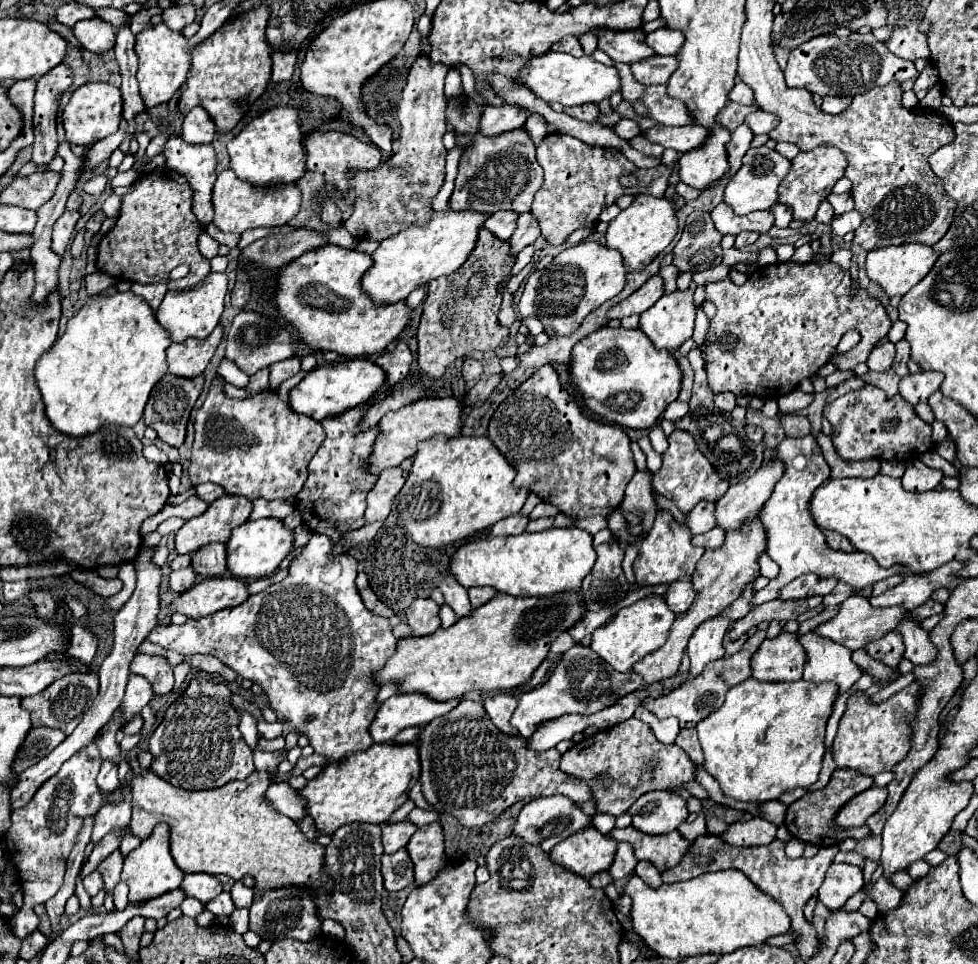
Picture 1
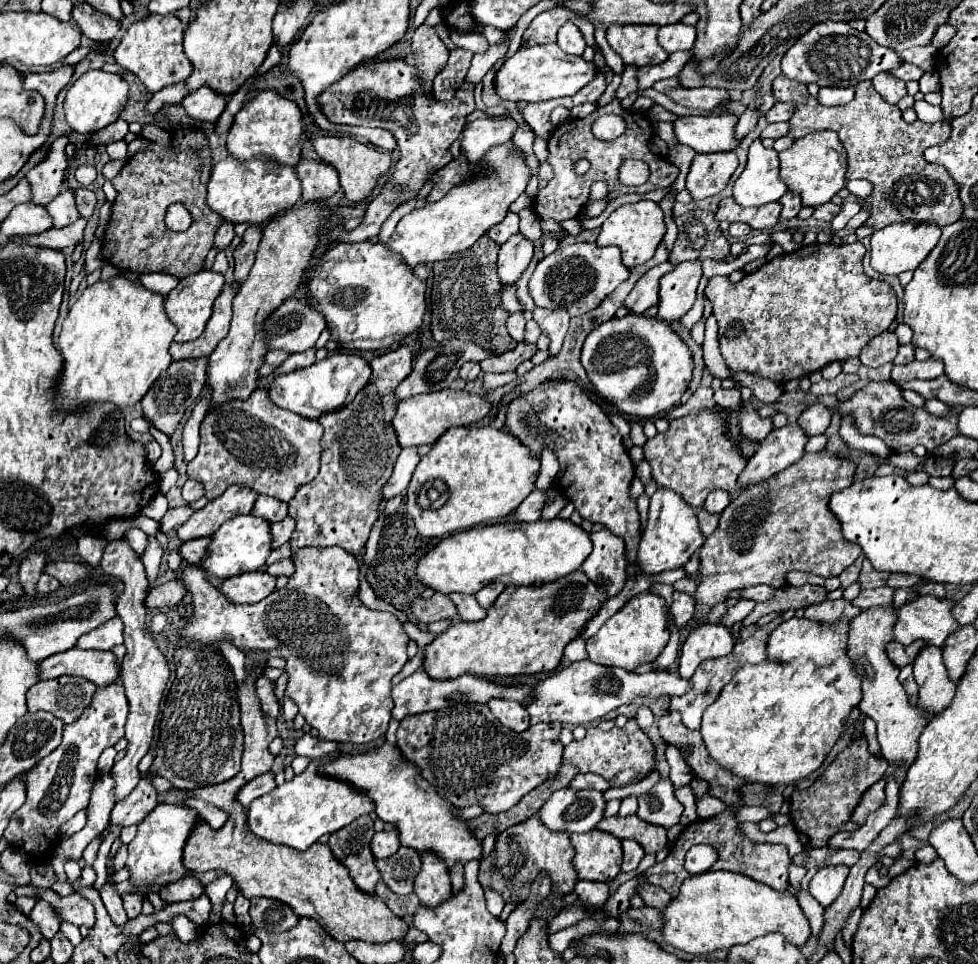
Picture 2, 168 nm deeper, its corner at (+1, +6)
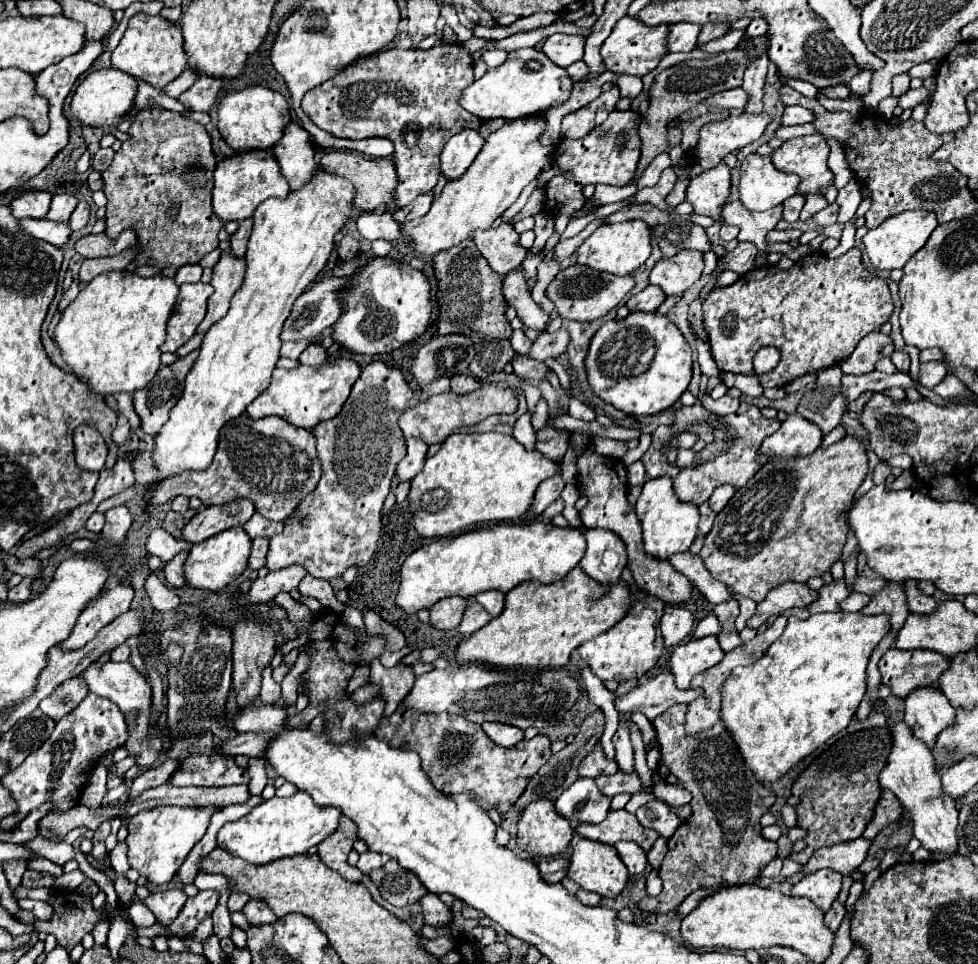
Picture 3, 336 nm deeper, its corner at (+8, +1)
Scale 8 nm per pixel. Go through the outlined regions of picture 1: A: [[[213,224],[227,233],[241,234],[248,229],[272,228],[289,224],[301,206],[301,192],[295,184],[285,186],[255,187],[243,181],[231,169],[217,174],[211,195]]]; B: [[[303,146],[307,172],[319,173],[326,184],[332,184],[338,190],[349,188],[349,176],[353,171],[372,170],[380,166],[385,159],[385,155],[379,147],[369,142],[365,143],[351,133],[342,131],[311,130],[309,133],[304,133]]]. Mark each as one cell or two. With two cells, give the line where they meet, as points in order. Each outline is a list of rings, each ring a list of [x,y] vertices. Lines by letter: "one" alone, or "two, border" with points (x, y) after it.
A: one
B: one

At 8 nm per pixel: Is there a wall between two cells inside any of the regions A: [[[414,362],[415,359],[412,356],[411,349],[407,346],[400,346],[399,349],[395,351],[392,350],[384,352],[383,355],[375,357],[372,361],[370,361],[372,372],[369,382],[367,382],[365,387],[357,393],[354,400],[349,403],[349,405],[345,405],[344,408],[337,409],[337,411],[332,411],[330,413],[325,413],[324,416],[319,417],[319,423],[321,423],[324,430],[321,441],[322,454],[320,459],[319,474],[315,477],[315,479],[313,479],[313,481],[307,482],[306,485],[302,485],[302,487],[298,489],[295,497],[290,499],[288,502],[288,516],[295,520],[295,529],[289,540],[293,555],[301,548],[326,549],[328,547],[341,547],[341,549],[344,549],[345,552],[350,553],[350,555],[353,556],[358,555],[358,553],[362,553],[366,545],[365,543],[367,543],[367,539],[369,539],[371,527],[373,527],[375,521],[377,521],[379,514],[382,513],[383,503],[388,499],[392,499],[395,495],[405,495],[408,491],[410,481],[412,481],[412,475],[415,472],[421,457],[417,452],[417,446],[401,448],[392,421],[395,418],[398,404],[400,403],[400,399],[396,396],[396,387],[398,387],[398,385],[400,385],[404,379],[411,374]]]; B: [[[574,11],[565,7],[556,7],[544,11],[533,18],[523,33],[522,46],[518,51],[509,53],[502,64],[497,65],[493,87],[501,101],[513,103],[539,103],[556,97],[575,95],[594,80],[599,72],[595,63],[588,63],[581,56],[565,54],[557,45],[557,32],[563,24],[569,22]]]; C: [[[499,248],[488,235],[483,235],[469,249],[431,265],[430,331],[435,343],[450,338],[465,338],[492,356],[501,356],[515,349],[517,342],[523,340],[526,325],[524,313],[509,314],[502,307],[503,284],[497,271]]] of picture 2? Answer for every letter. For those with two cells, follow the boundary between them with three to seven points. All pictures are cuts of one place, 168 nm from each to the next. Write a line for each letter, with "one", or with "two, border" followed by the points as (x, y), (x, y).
A: two, border (402, 448), (394, 462), (388, 480), (381, 489), (385, 500)
B: two, border (555, 43), (548, 42), (522, 46)
C: two, border (510, 314), (505, 321), (505, 326), (518, 341)

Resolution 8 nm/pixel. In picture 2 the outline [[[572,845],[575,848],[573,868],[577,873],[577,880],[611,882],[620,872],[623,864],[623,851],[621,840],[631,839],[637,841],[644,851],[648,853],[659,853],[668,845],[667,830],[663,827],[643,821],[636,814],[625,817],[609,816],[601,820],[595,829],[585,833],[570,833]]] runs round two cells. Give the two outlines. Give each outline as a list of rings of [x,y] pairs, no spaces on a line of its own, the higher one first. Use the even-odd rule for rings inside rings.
[[[619,814],[609,816],[602,819],[596,829],[611,833],[620,840],[637,841],[647,854],[657,854],[668,846],[667,830],[643,821],[636,814],[625,817],[621,817]]]
[[[591,829],[585,833],[570,833],[575,848],[573,868],[577,880],[611,882],[623,864],[621,840],[611,833]]]

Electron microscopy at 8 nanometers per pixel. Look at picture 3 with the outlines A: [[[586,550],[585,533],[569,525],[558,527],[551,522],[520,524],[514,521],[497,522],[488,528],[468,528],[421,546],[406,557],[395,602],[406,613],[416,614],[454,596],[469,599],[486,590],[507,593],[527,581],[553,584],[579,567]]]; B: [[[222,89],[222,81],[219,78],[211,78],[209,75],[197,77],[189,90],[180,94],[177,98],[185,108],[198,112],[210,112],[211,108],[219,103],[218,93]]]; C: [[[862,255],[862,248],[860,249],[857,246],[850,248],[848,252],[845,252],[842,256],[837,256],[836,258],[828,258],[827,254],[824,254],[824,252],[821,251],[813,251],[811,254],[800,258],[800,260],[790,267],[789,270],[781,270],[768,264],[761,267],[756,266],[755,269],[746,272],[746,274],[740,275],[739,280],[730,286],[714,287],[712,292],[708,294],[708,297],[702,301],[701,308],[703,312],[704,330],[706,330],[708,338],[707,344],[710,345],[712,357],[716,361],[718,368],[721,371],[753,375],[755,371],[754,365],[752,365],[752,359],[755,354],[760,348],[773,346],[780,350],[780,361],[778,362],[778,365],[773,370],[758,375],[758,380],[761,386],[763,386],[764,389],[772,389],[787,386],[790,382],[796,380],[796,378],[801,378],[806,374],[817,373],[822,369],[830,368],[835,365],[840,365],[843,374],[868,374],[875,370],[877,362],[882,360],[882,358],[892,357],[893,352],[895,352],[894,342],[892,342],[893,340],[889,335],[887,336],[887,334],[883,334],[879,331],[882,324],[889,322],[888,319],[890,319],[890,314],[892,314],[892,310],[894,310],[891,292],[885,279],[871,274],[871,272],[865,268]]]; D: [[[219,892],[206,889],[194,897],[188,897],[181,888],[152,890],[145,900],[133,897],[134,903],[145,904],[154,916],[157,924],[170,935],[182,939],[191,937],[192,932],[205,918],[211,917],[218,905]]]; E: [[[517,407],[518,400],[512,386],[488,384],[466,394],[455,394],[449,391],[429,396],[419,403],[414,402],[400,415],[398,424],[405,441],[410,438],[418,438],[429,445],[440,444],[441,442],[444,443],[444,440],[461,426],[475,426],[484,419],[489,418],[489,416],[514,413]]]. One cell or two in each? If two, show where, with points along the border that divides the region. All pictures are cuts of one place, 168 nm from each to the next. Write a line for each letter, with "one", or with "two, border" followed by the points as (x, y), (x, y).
A: one
B: one
C: two, border (878, 331), (874, 330), (867, 333), (839, 364)
D: two, border (189, 897), (184, 902), (177, 916), (167, 925), (161, 922), (158, 924)
E: one

